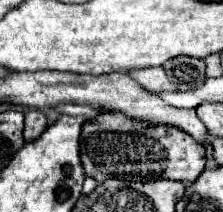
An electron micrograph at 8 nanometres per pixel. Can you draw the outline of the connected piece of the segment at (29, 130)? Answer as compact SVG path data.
M30 110L26 114L26 126L24 126L24 140L36 140L46 130L46 116L40 110Z

